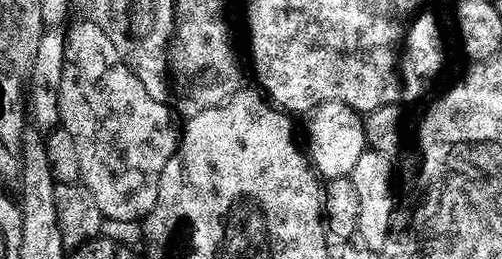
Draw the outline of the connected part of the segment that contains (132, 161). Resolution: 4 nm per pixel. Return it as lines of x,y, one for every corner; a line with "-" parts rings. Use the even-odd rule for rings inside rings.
94,20
88,22
76,22
72,27
69,25
64,39
64,63
62,64
62,84
58,88
58,104
60,105
59,125
66,132
70,132
70,140
74,140
74,152
78,152
78,164
80,165
79,181
94,196
94,204
98,204
101,219
110,220
134,220
140,222
154,208
154,200
158,200
158,180
162,176
162,168
166,168
166,160
176,151
178,145
178,122
172,115
171,105
168,102
159,102
146,92
142,80
122,60
118,48
114,48
114,40
106,36
103,28

